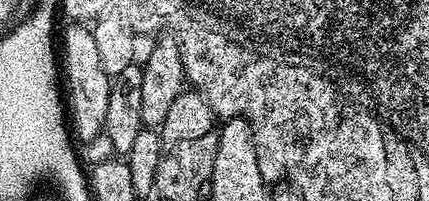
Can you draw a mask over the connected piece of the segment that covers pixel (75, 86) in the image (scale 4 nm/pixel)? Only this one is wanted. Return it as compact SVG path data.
M70 25L66 31L66 36L60 39L60 55L66 58L66 77L64 73L64 87L70 90L70 101L68 97L68 115L72 120L72 131L75 136L79 135L82 139L94 139L103 134L106 125L106 114L108 113L108 93L110 92L111 76L106 74L104 65L100 65L100 52L96 49L96 37L93 30L86 25Z

